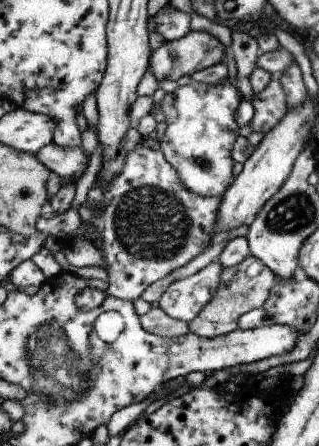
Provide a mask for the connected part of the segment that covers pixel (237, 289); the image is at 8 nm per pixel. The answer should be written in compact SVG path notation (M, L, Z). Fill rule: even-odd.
M250 255L246 261L233 268L225 268L218 293L210 303L190 321L190 329L203 338L228 335L240 327L240 317L253 309L262 307L270 297L272 287L280 279L259 257Z

